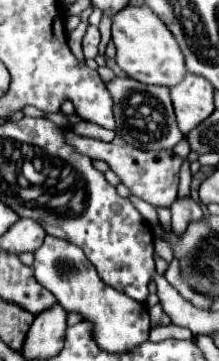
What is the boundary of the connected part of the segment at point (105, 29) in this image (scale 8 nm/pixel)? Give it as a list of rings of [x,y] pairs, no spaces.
[[[103,19],[101,25],[99,25],[99,31],[101,33],[101,41],[98,53],[104,55],[107,43],[109,43],[109,39],[111,39],[111,19]]]

